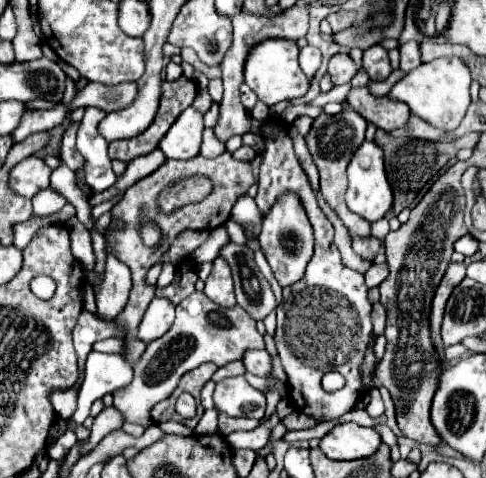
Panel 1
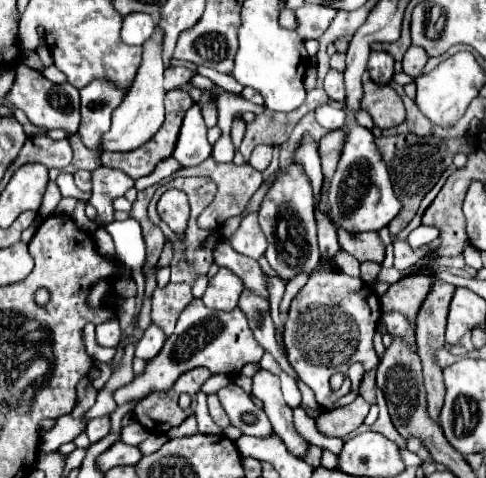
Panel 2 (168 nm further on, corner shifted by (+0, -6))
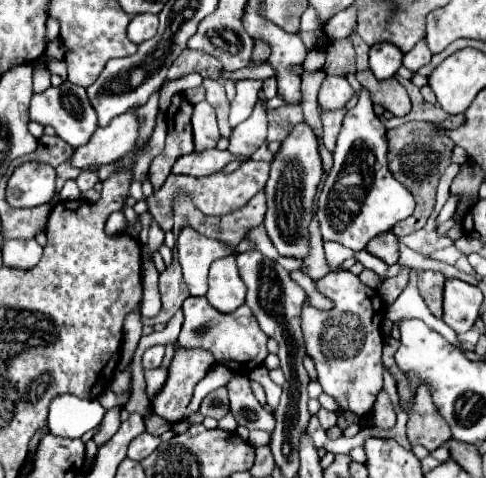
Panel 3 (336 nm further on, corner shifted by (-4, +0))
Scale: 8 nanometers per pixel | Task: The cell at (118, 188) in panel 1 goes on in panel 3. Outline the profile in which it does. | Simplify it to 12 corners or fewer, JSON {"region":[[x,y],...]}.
{"region":[[210,149],[176,159],[172,173],[212,175],[230,161],[246,161]]}

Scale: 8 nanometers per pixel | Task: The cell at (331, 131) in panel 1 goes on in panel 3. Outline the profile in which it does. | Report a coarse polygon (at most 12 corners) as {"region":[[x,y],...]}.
{"region":[[392,231],[370,239],[366,251],[384,263],[398,261],[398,239]]}

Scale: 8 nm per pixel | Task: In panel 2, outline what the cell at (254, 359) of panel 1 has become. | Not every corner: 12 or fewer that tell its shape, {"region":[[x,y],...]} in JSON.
{"region":[[260,369],[252,393],[290,455],[304,459],[310,443],[294,427],[280,379]]}

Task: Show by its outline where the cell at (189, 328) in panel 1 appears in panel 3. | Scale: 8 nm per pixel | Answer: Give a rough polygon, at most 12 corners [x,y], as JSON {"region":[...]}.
{"region":[[188,297],[176,347],[248,375],[268,355],[252,309]]}

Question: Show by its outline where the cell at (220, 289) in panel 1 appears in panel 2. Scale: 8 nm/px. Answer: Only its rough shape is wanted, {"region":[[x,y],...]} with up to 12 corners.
{"region":[[220,267],[202,301],[208,309],[232,311],[242,281]]}

